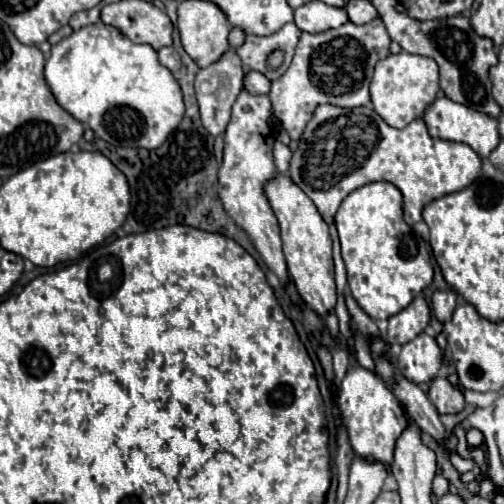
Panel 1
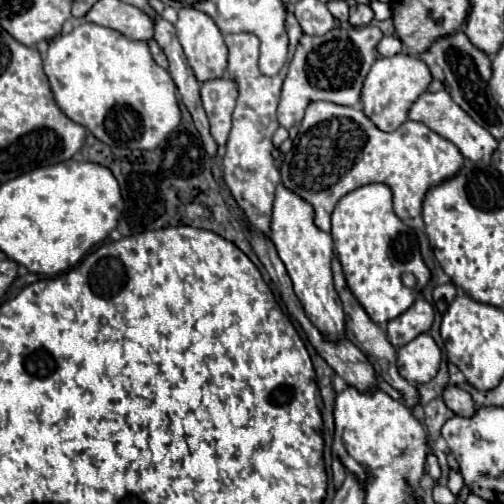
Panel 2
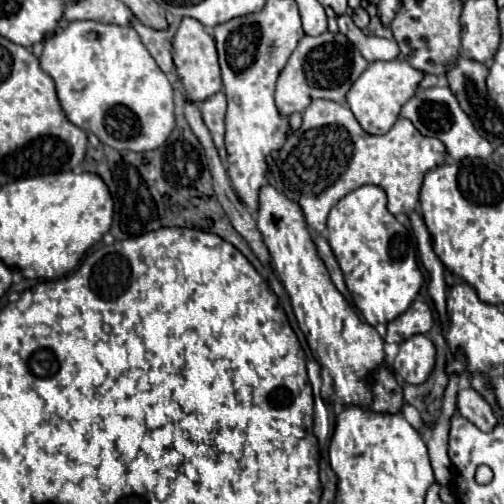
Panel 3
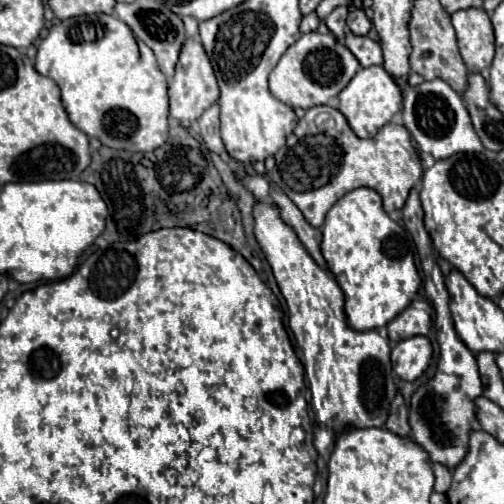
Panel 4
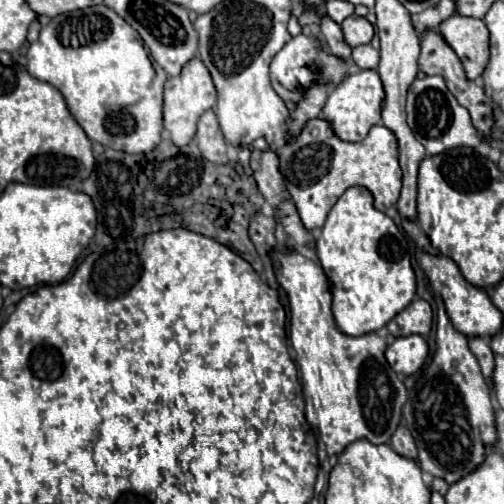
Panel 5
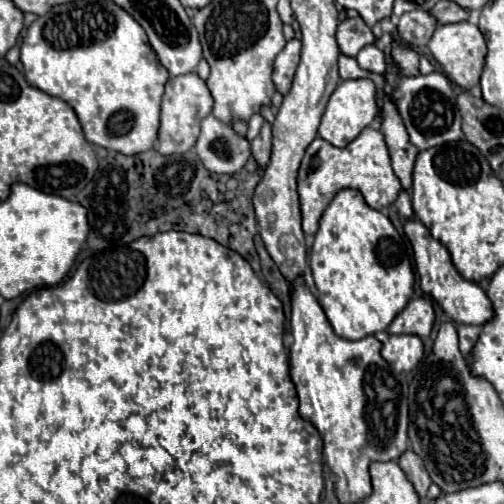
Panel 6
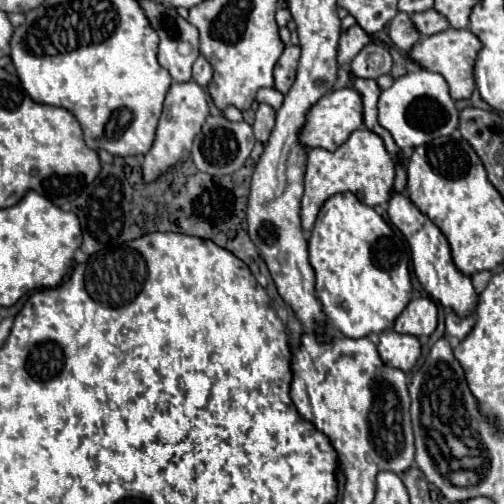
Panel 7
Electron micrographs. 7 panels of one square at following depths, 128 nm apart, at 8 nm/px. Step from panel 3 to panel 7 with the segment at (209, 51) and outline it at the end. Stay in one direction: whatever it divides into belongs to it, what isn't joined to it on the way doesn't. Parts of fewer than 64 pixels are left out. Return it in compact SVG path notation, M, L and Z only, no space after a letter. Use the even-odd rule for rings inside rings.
M194 80L188 82L172 82L166 100L164 100L164 110L160 116L160 124L156 130L156 140L150 152L144 156L144 180L154 180L168 168L176 166L178 162L186 160L192 150L194 136L200 132L206 116L210 114L208 110L208 96L200 84Z

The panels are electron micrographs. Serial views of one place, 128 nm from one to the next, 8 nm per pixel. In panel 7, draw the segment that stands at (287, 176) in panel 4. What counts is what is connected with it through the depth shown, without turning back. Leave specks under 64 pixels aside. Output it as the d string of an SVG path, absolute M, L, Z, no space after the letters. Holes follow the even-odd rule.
M368 128L352 132L352 136L334 152L324 148L308 150L308 164L304 176L304 196L302 196L302 228L312 230L314 220L322 204L340 192L352 192L366 206L378 206L390 200L394 190L394 162L388 154L384 140Z

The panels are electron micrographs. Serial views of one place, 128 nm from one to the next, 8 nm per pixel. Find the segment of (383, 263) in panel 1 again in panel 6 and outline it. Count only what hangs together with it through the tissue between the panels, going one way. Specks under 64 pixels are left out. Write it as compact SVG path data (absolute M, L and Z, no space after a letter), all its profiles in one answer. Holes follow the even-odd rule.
M340 190L322 214L310 266L318 300L334 332L348 340L386 330L412 296L414 272L406 240L388 216L366 204L358 190Z

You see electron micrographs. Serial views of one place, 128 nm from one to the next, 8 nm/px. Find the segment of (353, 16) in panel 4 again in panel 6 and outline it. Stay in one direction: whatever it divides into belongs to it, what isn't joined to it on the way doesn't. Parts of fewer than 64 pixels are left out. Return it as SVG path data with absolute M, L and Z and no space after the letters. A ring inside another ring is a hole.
M356 16L356 18L346 18L344 22L338 24L336 40L344 54L356 56L364 46L374 44L376 38L374 38L370 26L360 16Z

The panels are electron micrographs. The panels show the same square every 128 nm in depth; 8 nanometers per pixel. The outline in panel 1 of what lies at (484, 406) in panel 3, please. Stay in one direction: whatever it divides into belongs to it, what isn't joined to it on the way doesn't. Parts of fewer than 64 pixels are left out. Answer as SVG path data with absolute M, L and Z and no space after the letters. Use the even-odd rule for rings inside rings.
M434 378L430 382L428 398L438 410L438 414L456 414L464 410L464 396L458 388L454 388L446 378Z

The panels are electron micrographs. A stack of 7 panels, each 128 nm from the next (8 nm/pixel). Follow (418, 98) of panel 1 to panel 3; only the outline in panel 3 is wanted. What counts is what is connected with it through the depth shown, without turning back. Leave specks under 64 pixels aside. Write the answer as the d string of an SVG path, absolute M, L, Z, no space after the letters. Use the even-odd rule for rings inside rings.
M396 58L396 60L388 60L388 62L384 62L384 60L370 62L368 68L362 72L362 76L350 88L346 102L352 108L360 126L368 134L374 134L374 136L386 134L398 120L400 108L416 94L416 88L422 82L422 78L424 78L424 72L412 68L404 58Z

